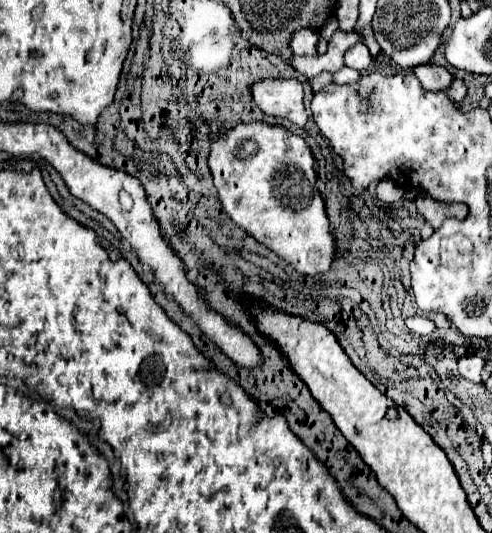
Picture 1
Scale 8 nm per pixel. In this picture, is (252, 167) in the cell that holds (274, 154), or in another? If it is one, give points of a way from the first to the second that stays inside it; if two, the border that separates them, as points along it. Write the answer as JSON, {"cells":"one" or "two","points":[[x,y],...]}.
{"cells":"one","points":[[263,155]]}

